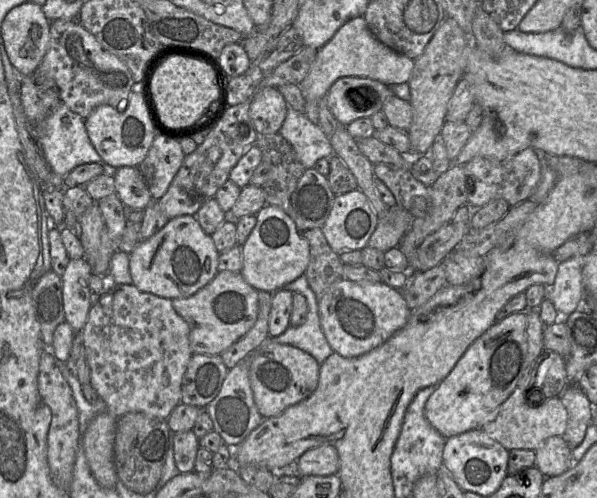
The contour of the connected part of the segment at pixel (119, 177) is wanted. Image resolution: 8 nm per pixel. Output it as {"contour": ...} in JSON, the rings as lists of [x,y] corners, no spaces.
{"contour":[[[123,166],[114,175],[115,192],[127,209],[145,209],[152,196],[138,167]]]}

